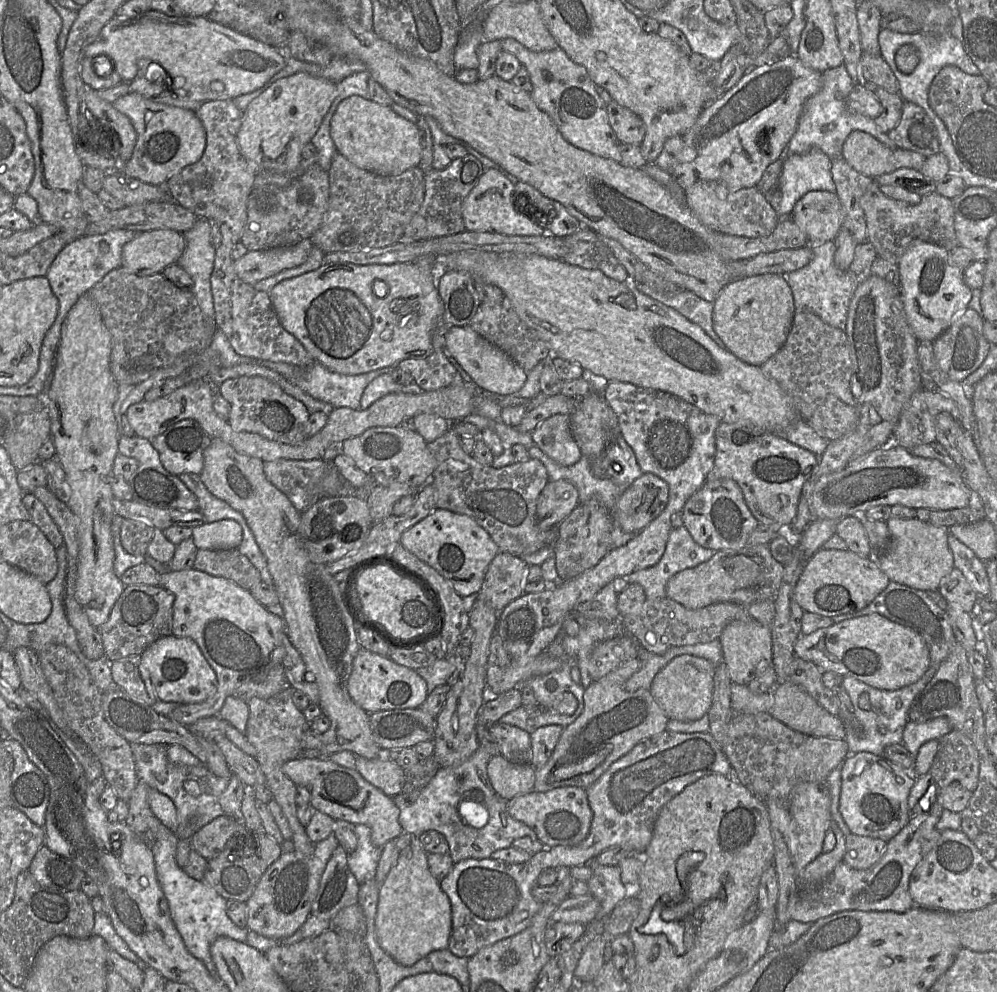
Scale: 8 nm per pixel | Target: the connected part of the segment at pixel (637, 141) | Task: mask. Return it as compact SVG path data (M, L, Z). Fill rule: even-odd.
M612 100L607 105L607 117L619 143L641 145L646 127L637 114Z

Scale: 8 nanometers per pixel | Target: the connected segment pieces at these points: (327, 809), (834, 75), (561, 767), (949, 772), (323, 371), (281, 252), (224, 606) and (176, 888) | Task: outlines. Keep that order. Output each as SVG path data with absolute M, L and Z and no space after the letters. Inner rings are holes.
M296 758L282 766L283 773L296 785L310 791L310 805L334 820L344 820L371 829L371 842L383 848L390 840L403 834L399 823L400 811L392 797L366 781L355 769L339 766L329 759Z
M844 65L828 69L822 73L822 87L815 95L806 100L797 128L787 145L787 154L803 154L812 147L817 147L830 159L842 157L843 144L854 130L869 133L891 149L898 148L886 133L879 130L872 118L851 112L848 109L846 98L854 84Z
M629 659L599 680L592 681L584 690L583 711L579 717L566 726L548 761L541 768L535 769L535 792L546 792L564 786L587 789L612 763L627 754L636 744L667 729L669 718L655 702L650 690L639 689L629 692L624 688L625 682L640 669L640 662Z
M952 730L938 741L938 751L929 771L938 787L942 789L953 782L958 782L967 790L974 792L978 785L980 763L978 751L972 740L961 731Z
M260 361L262 365L284 377L287 381L300 388L315 399L327 402L334 408L349 407L359 409L362 394L367 385L382 374L390 374L393 367L384 367L363 374L346 375L331 371L319 362L313 361L307 367L300 367L288 363L275 363L272 361Z
M307 238L291 246L248 251L234 261L234 270L242 281L254 286L281 271L300 266L307 260L312 248L313 244Z
M194 568L168 570L160 574L159 585L175 596L172 635L193 639L217 676L214 695L201 703L180 704L170 713L171 720L189 726L199 719L217 716L225 699L236 688L246 682L263 681L272 667L282 664L286 653L283 646L285 621L269 612L250 591L226 578Z
M153 815L149 833L143 835L149 842L152 851L157 880L168 901L171 918L177 928L188 952L200 960L211 972L216 973L215 965L210 954L211 943L219 936L246 942L249 929L237 927L227 916L226 902L203 881L197 881L184 873L176 863L176 849L180 839L174 832L163 826Z

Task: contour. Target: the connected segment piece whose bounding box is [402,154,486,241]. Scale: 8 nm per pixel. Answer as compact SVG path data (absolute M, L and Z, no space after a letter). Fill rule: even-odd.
M467 154L456 158L442 170L431 169L425 173L425 194L419 211L406 226L402 241L418 241L458 234L465 231L462 204L479 182L486 169L474 156Z

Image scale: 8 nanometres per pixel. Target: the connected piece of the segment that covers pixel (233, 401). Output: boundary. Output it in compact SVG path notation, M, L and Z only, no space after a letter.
M241 376L222 381L218 392L230 404L227 422L235 431L257 433L284 444L298 444L305 440L310 412L301 401L285 393L282 388L260 376Z

